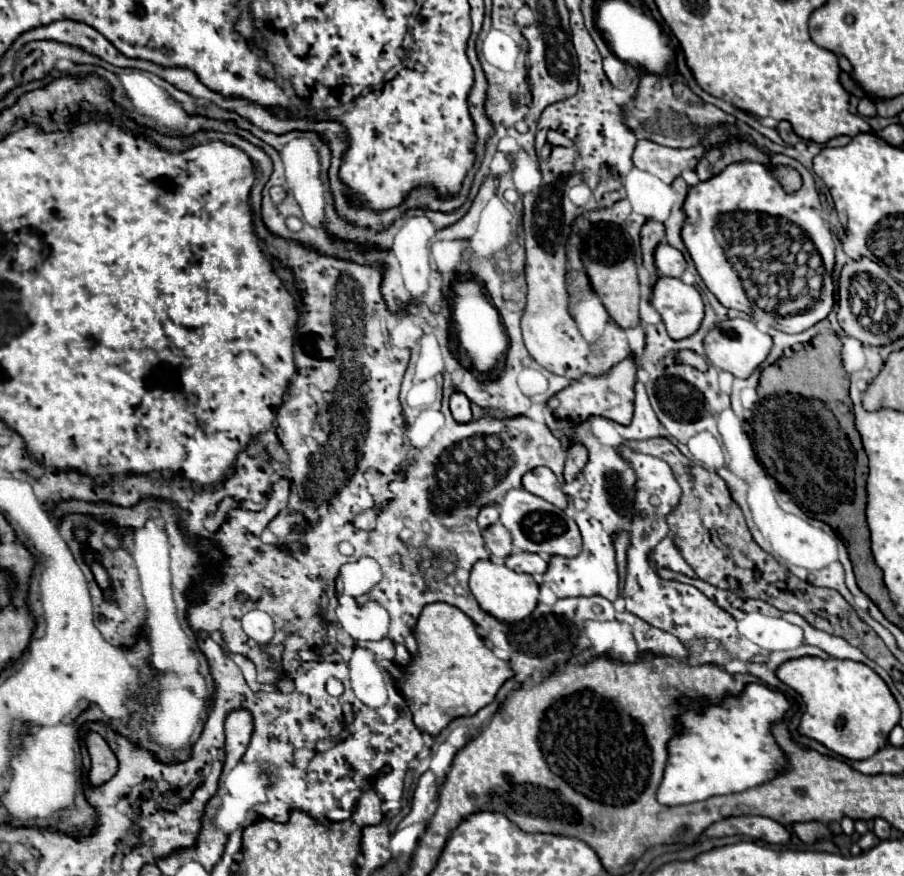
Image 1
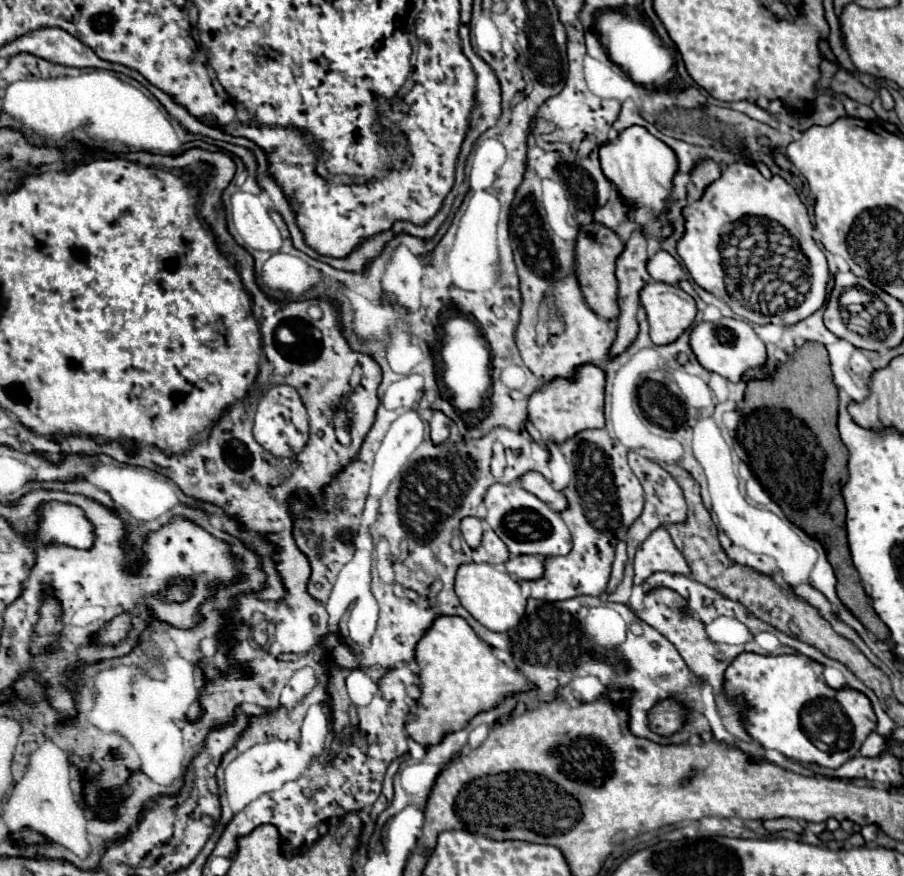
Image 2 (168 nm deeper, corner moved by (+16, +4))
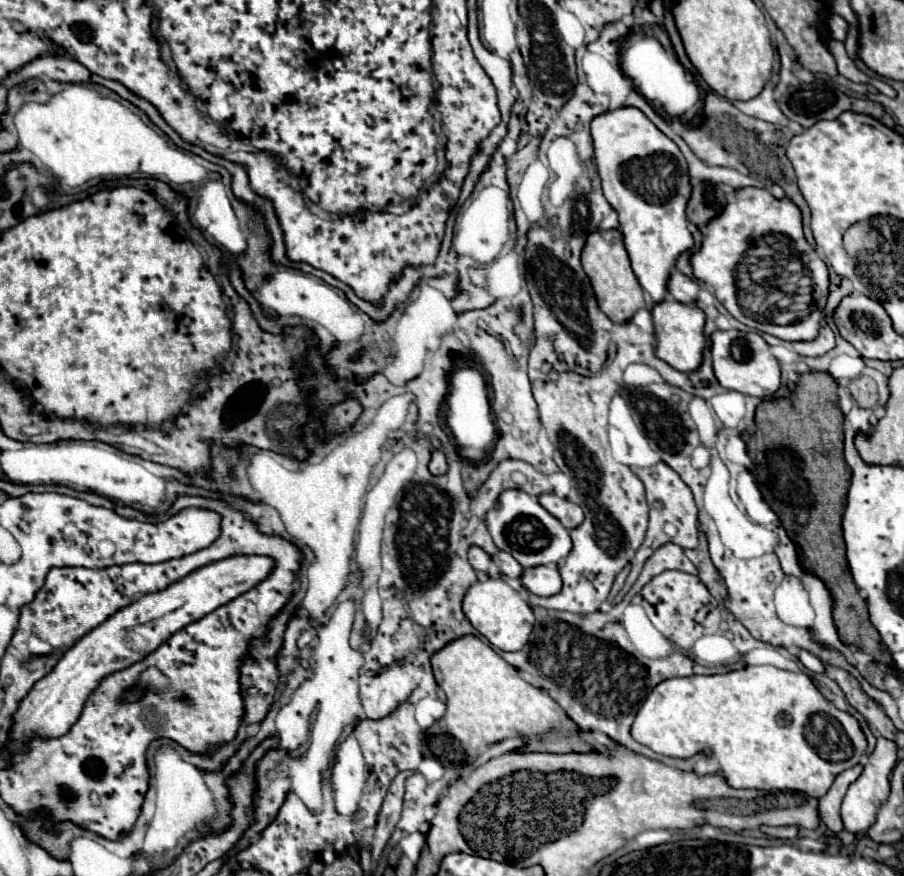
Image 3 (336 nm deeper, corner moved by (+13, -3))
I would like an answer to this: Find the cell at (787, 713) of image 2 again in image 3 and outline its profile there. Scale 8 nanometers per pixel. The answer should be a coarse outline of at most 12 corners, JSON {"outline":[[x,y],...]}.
{"outline":[[803,671],[667,679],[631,735],[823,797],[867,739]]}

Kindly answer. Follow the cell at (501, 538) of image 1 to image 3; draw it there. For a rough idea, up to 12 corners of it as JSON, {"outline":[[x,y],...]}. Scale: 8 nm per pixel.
{"outline":[[509,553],[495,555],[501,573],[519,577],[523,567]]}

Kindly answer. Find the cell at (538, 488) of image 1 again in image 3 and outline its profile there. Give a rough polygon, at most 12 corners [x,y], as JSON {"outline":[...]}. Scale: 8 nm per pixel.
{"outline":[[555,493],[539,495],[539,503],[567,529],[583,521],[579,505]]}

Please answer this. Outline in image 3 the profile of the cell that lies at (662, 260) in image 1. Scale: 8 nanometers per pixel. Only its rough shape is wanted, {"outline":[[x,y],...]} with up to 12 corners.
{"outline":[[671,271],[667,293],[679,303],[697,299],[699,287],[687,275]]}

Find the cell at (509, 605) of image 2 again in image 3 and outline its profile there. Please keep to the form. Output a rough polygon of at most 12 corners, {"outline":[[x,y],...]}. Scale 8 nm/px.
{"outline":[[503,579],[473,583],[463,613],[487,641],[519,651],[533,609]]}

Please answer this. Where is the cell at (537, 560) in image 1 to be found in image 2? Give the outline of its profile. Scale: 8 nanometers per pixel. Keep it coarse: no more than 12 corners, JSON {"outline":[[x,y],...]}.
{"outline":[[512,556],[506,570],[518,580],[540,580],[540,556]]}

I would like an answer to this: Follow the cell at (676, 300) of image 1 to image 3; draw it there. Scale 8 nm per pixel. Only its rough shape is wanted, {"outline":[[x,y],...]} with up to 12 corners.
{"outline":[[663,299],[651,309],[655,355],[677,371],[703,357],[705,315]]}

